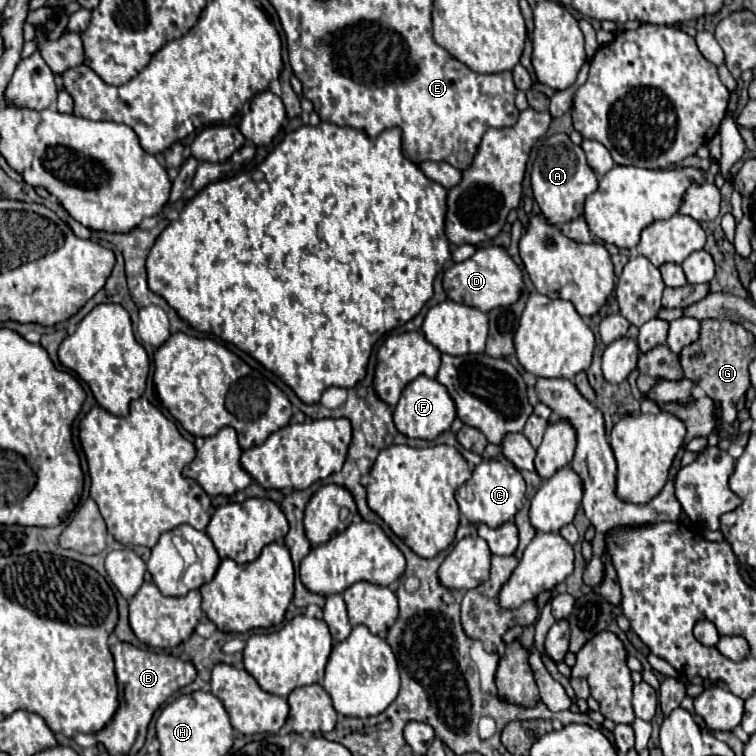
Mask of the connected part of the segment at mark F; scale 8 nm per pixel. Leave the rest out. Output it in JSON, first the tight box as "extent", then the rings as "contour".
{"extent":[394,375,456,441],"contour":[[[420,375],[412,383],[406,385],[406,389],[402,391],[402,397],[400,397],[400,401],[398,401],[396,409],[394,409],[394,425],[396,425],[396,429],[402,435],[414,437],[414,439],[432,441],[440,433],[448,431],[454,419],[456,419],[456,407],[454,407],[452,397],[448,395],[446,387],[442,383],[438,383],[436,379],[428,379],[426,375]]]}

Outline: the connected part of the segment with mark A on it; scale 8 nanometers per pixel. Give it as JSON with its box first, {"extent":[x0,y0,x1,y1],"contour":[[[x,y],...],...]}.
{"extent":[532,133,598,225],"contour":[[[556,133],[542,141],[532,169],[532,191],[540,213],[550,225],[562,225],[582,217],[584,199],[598,189],[598,177],[586,163],[580,145],[574,145],[568,135]]]}

